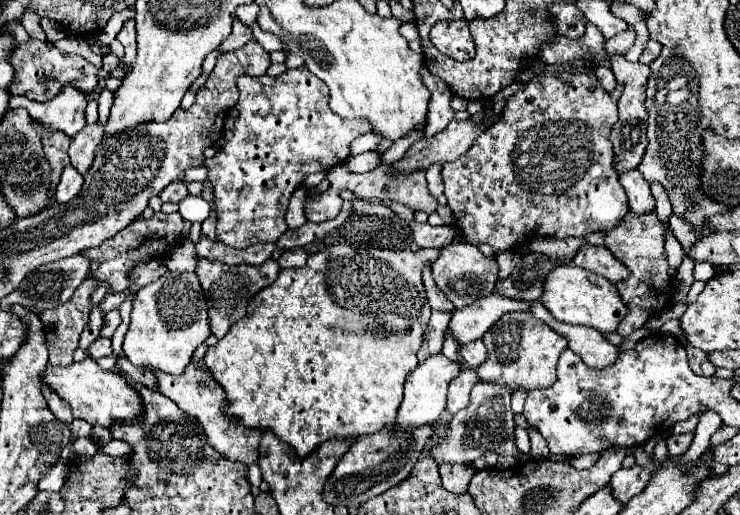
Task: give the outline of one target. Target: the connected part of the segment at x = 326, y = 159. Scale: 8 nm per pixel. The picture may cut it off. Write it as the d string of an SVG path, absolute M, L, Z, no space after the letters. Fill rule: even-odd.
M300 67L300 69L286 69L282 75L278 77L268 77L268 75L262 75L262 77L248 77L248 75L242 75L238 79L238 89L240 89L240 101L238 101L238 121L234 125L234 135L230 141L226 141L222 145L222 149L212 157L212 159L206 159L202 165L208 169L208 177L206 181L212 185L212 193L214 193L214 211L216 211L216 235L218 239L228 245L228 247L236 247L236 249L246 249L254 243L262 243L262 241L278 241L278 237L288 229L288 225L284 223L284 213L286 213L286 207L288 207L288 201L294 193L296 187L302 185L302 181L306 179L306 175L310 173L316 173L316 171L330 171L334 165L340 165L342 161L348 159L350 151L350 143L368 133L370 131L370 123L362 121L362 119L344 119L344 117L338 117L336 113L332 113L328 109L328 91L326 91L326 85L314 77L306 67Z

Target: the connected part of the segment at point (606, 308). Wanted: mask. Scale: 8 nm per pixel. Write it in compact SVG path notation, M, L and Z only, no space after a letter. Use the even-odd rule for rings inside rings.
M558 265L554 271L550 271L540 301L558 321L594 327L602 333L616 333L620 321L626 317L626 305L622 303L616 285L576 265Z

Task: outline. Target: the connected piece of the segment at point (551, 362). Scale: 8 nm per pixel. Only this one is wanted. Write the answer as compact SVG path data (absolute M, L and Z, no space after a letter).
M508 313L504 315L498 325L494 325L486 335L484 335L484 343L488 349L488 359L478 367L478 375L482 381L486 383L498 383L498 385L508 385L506 389L512 389L510 393L514 393L516 389L546 389L556 381L556 365L558 365L558 357L560 353L566 349L566 339L560 337L556 331L552 331L546 323L538 321L532 313Z

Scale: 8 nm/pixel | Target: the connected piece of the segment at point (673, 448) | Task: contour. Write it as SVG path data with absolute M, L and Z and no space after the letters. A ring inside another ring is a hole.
M694 431L690 433L680 433L680 435L672 435L668 439L668 451L670 451L670 457L680 457L688 451L690 443L694 439Z

